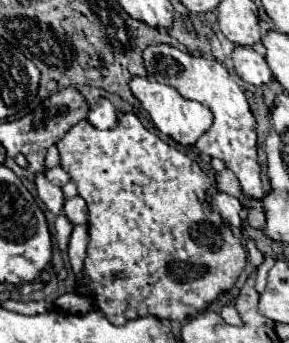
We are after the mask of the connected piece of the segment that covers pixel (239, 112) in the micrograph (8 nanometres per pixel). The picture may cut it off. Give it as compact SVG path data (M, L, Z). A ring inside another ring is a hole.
M150 45L144 49L144 67L150 77L154 77L158 83L166 83L174 87L182 97L200 101L214 113L212 127L196 141L196 147L200 153L206 153L210 157L220 157L228 169L236 173L240 179L240 185L244 193L262 199L264 189L260 183L260 165L256 157L256 121L250 113L248 101L244 97L244 91L238 87L238 83L230 77L226 67L216 59L196 57L190 53L184 53L172 45Z

